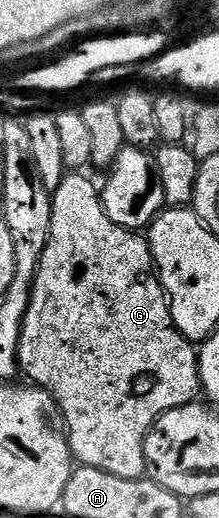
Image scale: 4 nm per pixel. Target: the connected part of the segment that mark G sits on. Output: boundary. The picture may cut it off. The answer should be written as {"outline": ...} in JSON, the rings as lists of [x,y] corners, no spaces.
{"outline":[[[68,173],[65,174],[64,179],[58,185],[58,189],[52,192],[52,220],[50,221],[50,241],[46,245],[46,249],[42,253],[40,258],[40,264],[38,265],[38,273],[36,274],[36,280],[34,281],[34,289],[32,290],[32,300],[28,306],[28,312],[24,318],[24,328],[22,329],[22,337],[20,338],[20,369],[26,376],[29,375],[31,382],[35,386],[48,392],[49,396],[60,406],[60,411],[64,414],[64,423],[68,426],[66,430],[66,438],[68,440],[68,446],[72,449],[75,462],[77,464],[93,467],[94,469],[102,469],[106,473],[110,473],[114,477],[126,477],[127,479],[143,479],[146,475],[146,468],[144,465],[144,442],[146,437],[150,433],[150,429],[158,421],[158,417],[162,417],[170,409],[175,407],[181,407],[187,403],[193,402],[201,394],[202,388],[200,386],[200,361],[198,358],[197,348],[190,342],[190,340],[180,332],[172,324],[172,308],[170,306],[170,300],[165,292],[163,283],[160,282],[159,274],[154,270],[154,264],[152,261],[152,249],[148,245],[147,238],[143,234],[135,231],[127,231],[122,229],[122,225],[114,225],[114,221],[110,221],[110,217],[106,217],[106,209],[104,208],[104,202],[100,199],[101,188],[96,187],[90,180],[84,176],[84,173]]]}

